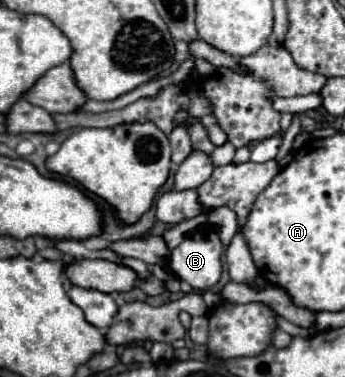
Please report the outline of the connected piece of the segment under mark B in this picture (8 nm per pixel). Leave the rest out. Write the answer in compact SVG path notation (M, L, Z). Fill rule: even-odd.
M200 230L172 250L168 266L180 280L204 292L220 280L222 250L224 244L214 230Z

